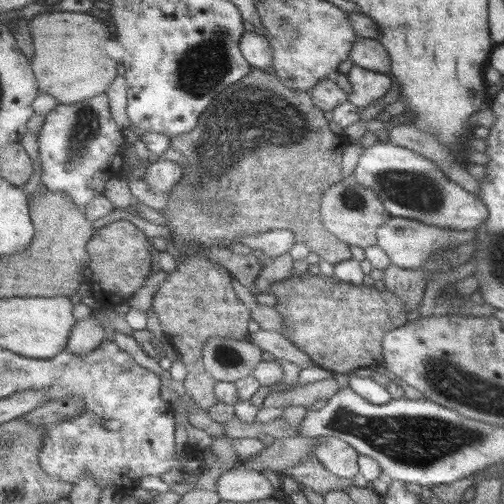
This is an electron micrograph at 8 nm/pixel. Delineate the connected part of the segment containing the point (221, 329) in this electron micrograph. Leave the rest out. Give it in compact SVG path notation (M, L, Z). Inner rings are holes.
M253 67L247 76L220 92L204 114L200 118L201 124L195 130L172 137L172 148L181 151L189 160L181 180L181 189L171 195L171 204L165 213L168 229L175 234L171 242L175 244L176 255L183 259L178 259L178 269L170 273L156 292L154 308L163 324L165 336L169 337L173 346L181 353L181 359L189 369L190 373L183 381L187 396L208 411L220 400L216 395L218 380L207 372L204 363L204 343L245 340L249 336L247 326L251 320L251 310L235 294L233 273L222 265L211 262L210 248L226 248L232 242L241 243L241 238L245 235L288 229L297 234L297 242L304 243L312 255L333 266L353 259L353 252L351 245L328 232L321 214L323 197L329 192L329 188L344 180L341 154L347 138L333 133L329 120L325 118L325 111L315 104L310 91L289 88L277 72L269 74L263 69ZM253 126L263 130L263 134L253 132ZM219 202L233 203L233 220L223 221L217 215Z

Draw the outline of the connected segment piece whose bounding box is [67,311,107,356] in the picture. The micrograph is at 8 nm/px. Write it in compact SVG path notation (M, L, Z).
M91 311L89 318L80 320L77 322L77 327L73 328L67 349L73 354L83 356L101 346L106 336L105 328L95 319L95 312Z

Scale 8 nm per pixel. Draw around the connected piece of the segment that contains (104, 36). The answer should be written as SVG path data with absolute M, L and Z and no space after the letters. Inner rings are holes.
M54 11L35 15L29 23L36 55L33 68L41 90L52 94L63 104L75 104L106 93L112 82L119 76L117 61L103 46L111 38L105 19L90 12Z

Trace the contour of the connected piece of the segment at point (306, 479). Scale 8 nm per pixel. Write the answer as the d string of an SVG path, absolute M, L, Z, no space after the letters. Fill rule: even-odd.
M313 454L309 455L303 463L282 472L291 476L298 483L309 486L314 492L321 495L327 494L329 490L347 490L356 485L351 479L330 472L323 466Z

